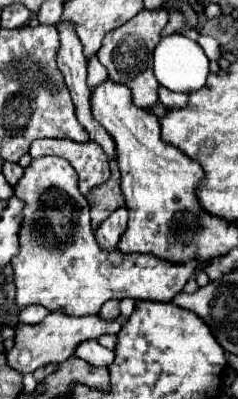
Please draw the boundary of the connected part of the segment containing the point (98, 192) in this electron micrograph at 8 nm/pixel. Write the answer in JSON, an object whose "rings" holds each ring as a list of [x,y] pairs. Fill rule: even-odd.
{"rings":[[[109,161],[109,167],[111,167],[109,181],[95,187],[87,195],[87,201],[91,205],[91,225],[93,225],[93,229],[97,229],[115,209],[125,205],[125,197],[121,193],[121,185],[119,185],[117,161]]]}

